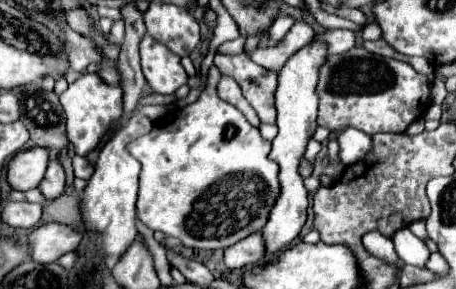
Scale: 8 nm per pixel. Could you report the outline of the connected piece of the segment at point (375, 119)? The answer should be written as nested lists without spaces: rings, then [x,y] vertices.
[[[360,46],[326,58],[320,66],[316,94],[320,98],[318,126],[328,128],[330,132],[348,126],[366,134],[404,132],[412,120],[422,116],[430,102],[426,76],[418,74],[406,62],[370,54]]]

